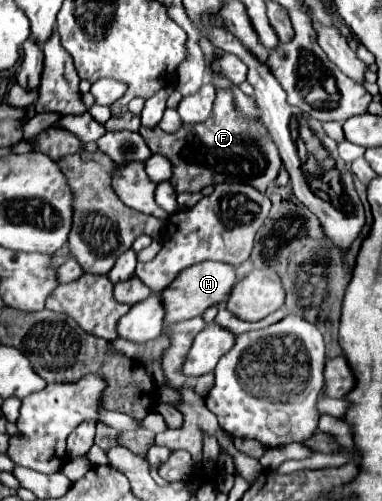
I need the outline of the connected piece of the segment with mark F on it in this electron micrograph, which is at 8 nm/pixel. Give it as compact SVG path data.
M216 93L212 113L202 123L182 123L174 133L166 133L160 127L140 127L138 133L144 137L152 153L160 153L172 161L170 183L176 193L194 193L220 181L244 181L258 191L264 191L282 167L278 147L266 125L262 125L262 119L250 121L248 117L242 117L242 113L234 109L234 97L230 97L230 93Z

